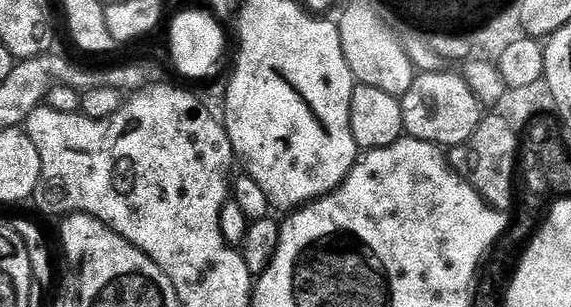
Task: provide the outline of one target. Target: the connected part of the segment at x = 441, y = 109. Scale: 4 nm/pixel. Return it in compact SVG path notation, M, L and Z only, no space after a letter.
M442 68L430 74L418 73L411 88L400 95L405 134L415 140L431 142L438 148L452 148L463 144L475 132L483 117L483 104L471 92L467 80L460 73L448 74Z

